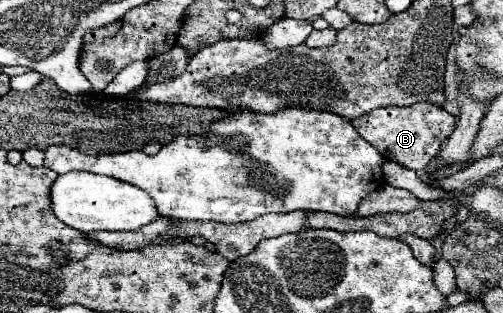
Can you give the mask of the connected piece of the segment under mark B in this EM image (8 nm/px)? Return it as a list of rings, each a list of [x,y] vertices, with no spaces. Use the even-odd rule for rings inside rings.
[[[418,102],[406,108],[378,108],[352,120],[358,134],[370,142],[386,160],[394,160],[410,170],[424,170],[426,164],[440,152],[440,144],[454,130],[456,118],[444,108],[428,102]]]

